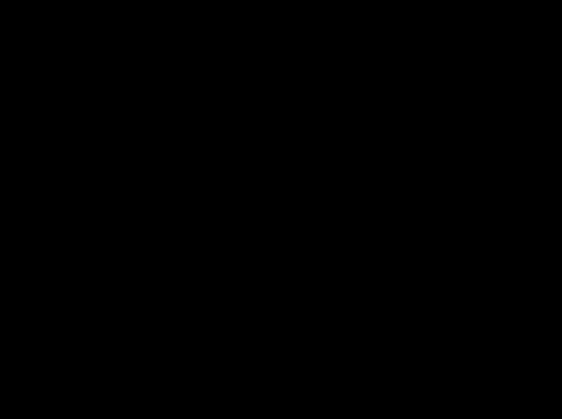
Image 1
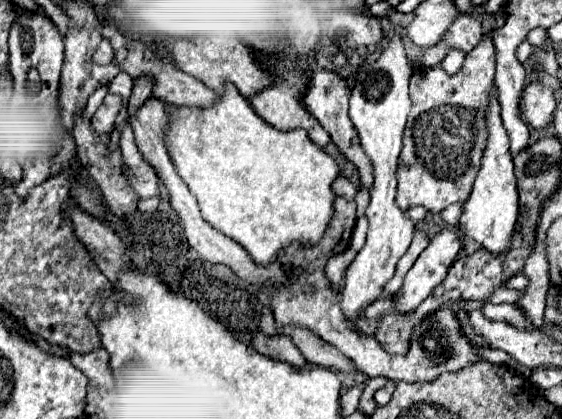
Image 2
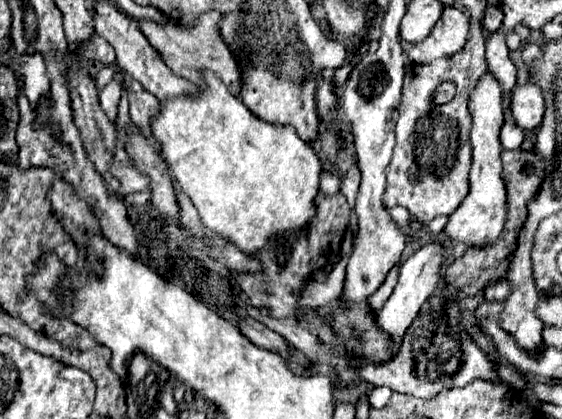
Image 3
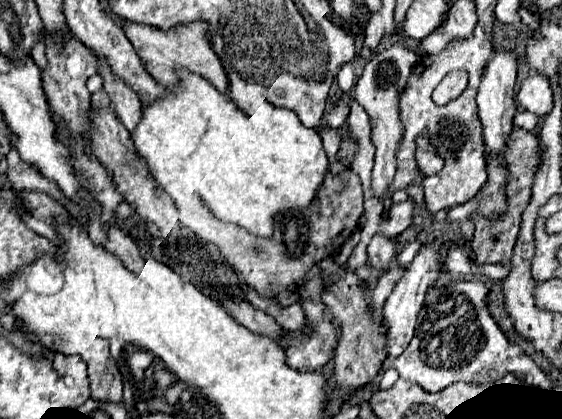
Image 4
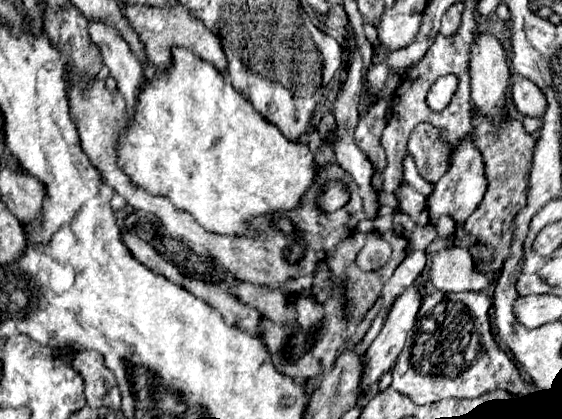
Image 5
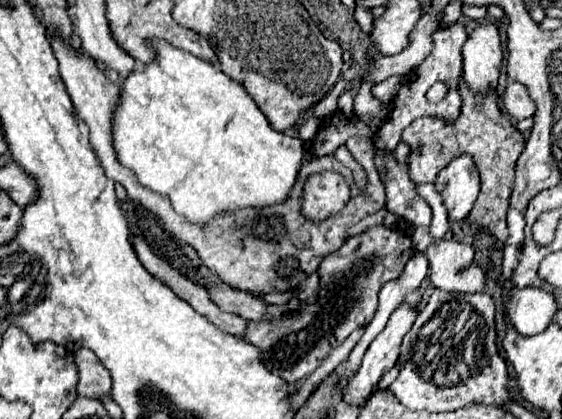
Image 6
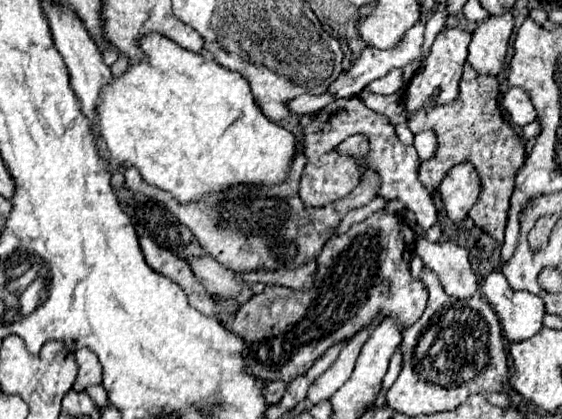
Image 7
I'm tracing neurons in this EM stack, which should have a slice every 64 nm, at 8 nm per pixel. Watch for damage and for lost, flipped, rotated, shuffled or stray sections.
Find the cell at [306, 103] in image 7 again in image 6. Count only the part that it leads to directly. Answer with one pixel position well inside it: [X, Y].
[324, 108]

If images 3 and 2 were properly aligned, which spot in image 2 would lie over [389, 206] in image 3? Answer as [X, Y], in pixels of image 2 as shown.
[398, 202]

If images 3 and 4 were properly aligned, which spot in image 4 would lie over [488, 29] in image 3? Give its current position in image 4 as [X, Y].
[501, 21]

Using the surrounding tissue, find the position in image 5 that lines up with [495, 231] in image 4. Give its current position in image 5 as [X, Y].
[493, 245]

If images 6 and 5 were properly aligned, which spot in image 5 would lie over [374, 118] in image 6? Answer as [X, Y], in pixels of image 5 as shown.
[376, 117]

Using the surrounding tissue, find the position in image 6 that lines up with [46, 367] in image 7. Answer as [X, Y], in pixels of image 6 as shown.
[50, 368]

